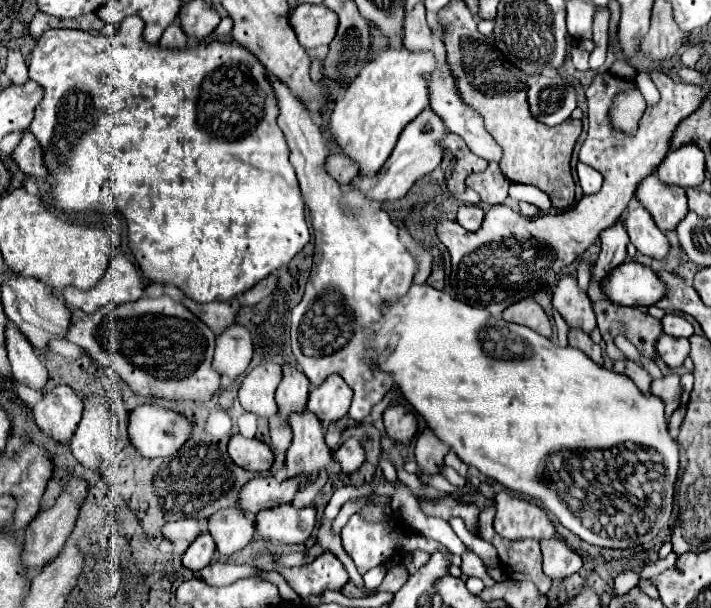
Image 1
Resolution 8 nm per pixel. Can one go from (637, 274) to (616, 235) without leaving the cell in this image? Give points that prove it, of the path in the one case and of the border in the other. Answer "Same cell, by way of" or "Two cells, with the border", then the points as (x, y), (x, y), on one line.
Two cells, with the border (605, 298), (606, 294), (603, 290), (602, 281), (608, 276), (608, 273), (611, 273), (616, 267), (618, 267), (618, 265), (623, 265), (627, 260)

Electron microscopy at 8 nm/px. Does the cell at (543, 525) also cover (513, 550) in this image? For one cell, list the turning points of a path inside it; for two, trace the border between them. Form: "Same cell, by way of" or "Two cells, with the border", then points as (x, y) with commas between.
Two cells, with the border (495, 505), (496, 514), (493, 520), (493, 526), (496, 530), (496, 533), (498, 533), (500, 537), (512, 541), (524, 539), (537, 539), (540, 542)

